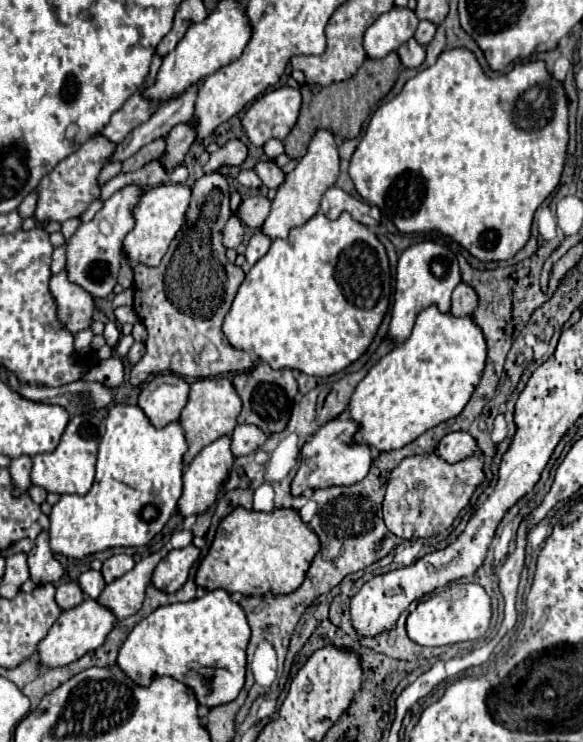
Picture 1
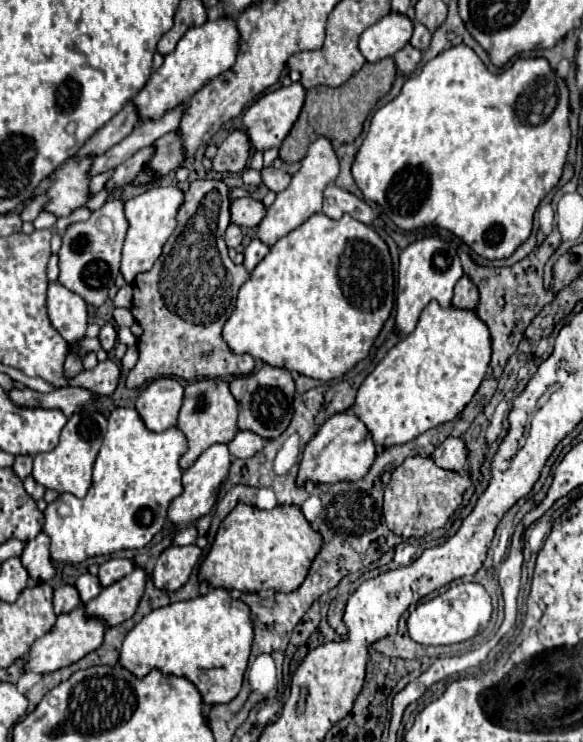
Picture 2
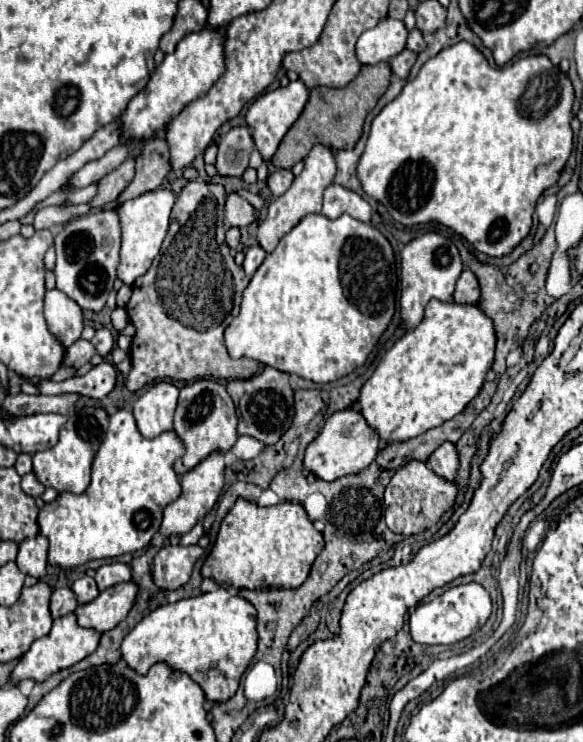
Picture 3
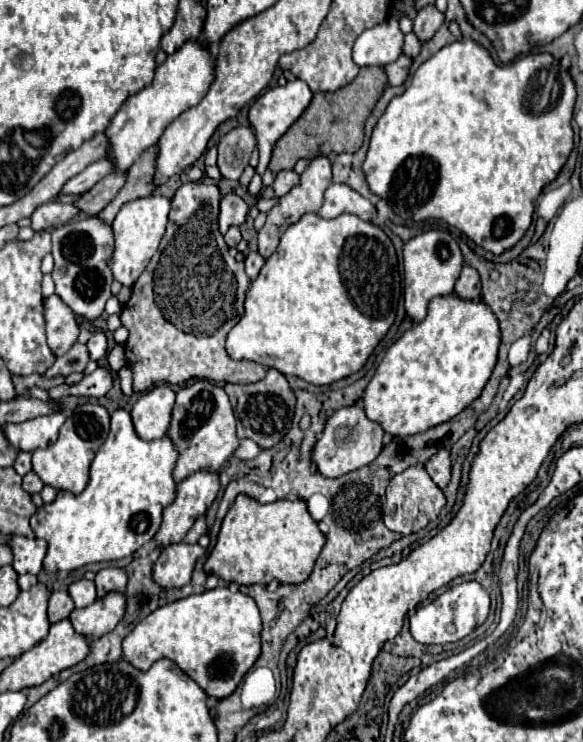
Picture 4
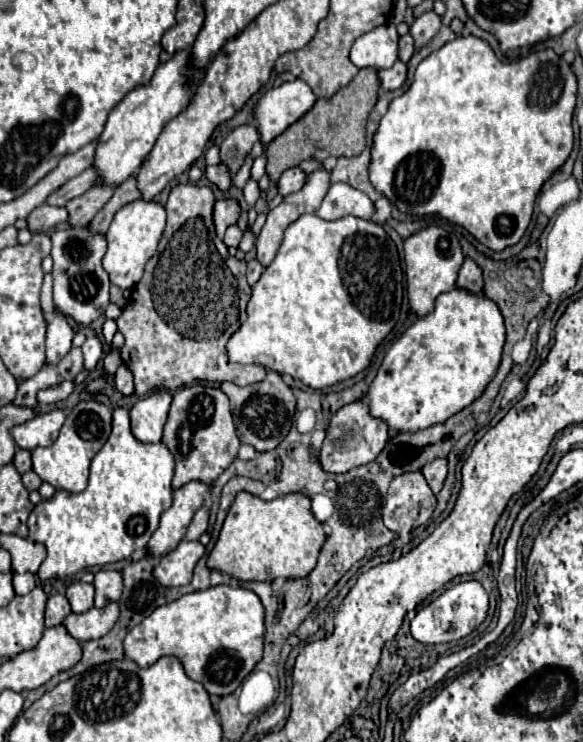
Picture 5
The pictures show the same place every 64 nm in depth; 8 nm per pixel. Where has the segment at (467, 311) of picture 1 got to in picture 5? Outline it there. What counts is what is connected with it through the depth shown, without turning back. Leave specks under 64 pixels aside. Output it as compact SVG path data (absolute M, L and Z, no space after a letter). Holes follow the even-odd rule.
M466 258L460 272L458 272L458 288L466 288L472 294L480 294L484 288L484 280L482 280L482 270L478 268L478 264L472 258Z

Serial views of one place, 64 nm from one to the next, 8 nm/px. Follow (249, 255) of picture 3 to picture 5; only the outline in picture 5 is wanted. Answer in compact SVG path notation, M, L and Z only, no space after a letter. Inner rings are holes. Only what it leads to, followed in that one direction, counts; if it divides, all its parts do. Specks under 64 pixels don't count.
M258 260L248 262L248 272L246 272L246 276L248 276L248 284L254 286L254 284L258 282L258 278L262 276L262 272L264 272L264 266L262 266Z

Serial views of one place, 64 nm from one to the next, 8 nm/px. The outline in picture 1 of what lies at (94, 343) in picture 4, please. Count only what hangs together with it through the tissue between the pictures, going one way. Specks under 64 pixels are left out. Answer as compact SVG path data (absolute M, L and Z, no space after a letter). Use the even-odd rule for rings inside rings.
M108 322L108 324L106 324L106 328L104 328L104 332L102 332L102 336L106 338L106 344L108 344L110 348L114 348L114 346L118 344L120 330L118 330L118 326L116 326L114 322Z

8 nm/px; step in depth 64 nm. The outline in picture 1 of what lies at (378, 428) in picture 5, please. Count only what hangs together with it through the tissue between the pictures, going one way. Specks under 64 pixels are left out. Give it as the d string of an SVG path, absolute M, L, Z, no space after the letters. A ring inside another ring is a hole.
M346 416L324 424L312 436L312 440L302 446L302 454L300 454L302 460L292 482L292 494L300 496L308 488L316 490L316 488L330 488L330 486L350 486L362 480L370 470L372 452L368 444L354 442L354 436L358 430L360 430L360 424L356 424L352 418L346 418Z

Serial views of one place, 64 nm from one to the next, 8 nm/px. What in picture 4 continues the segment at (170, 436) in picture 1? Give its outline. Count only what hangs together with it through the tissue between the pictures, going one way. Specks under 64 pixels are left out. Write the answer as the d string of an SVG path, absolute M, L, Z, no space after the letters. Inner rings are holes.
M116 410L112 414L112 430L90 464L90 482L86 490L76 496L71 492L58 492L54 502L40 506L36 514L30 518L34 536L48 542L44 570L72 572L92 562L120 560L134 554L142 544L154 538L162 522L162 510L170 506L176 498L176 484L172 480L176 458L178 458L178 452L174 450L168 436L154 442L146 442L136 434L130 412Z

